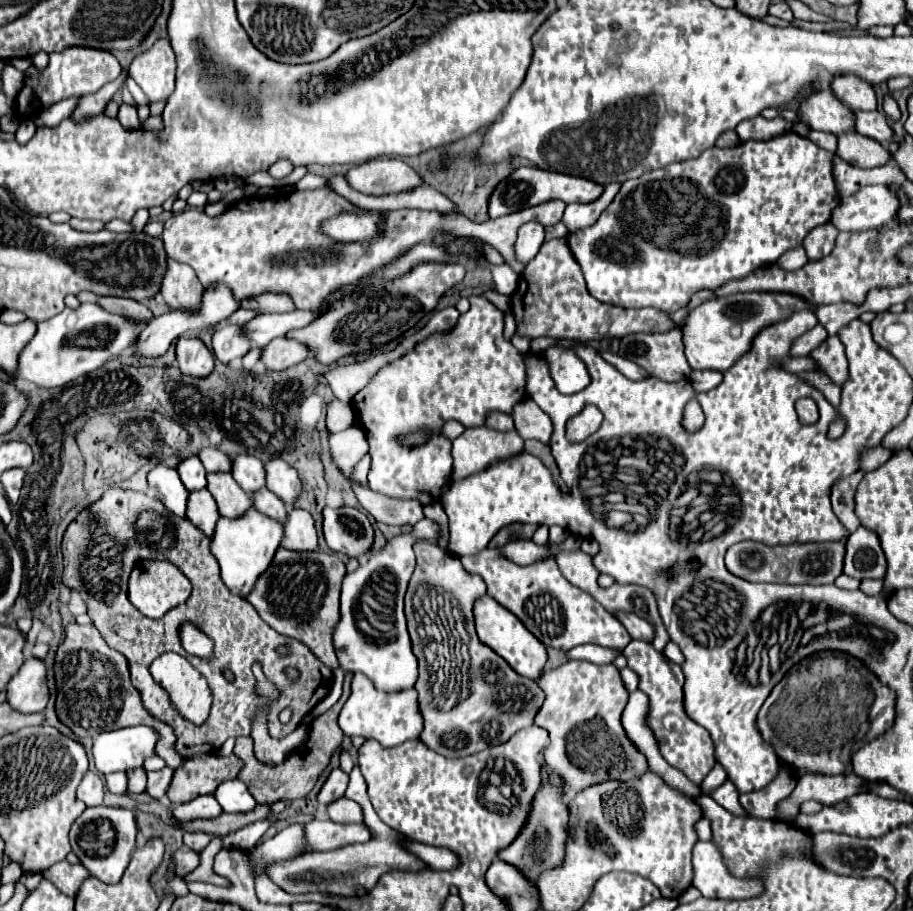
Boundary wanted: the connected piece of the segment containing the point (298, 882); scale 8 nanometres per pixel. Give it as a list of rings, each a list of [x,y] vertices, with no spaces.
[[[358,765],[350,773],[350,785],[346,789],[346,797],[350,797],[362,805],[364,823],[368,823],[374,837],[366,843],[352,843],[352,845],[344,845],[344,847],[338,847],[334,851],[324,851],[324,853],[308,853],[308,855],[268,867],[270,877],[284,891],[290,891],[290,893],[322,891],[322,893],[330,893],[330,895],[364,895],[366,891],[370,891],[376,885],[378,877],[384,873],[390,873],[390,871],[416,873],[416,871],[428,869],[428,863],[424,863],[422,859],[416,859],[416,855],[412,855],[412,851],[408,851],[406,847],[400,847],[400,843],[406,843],[406,837],[402,833],[396,833],[394,829],[390,829],[388,825],[384,825],[380,821],[380,817],[376,815],[376,811],[370,805],[370,799],[366,793],[366,783],[364,783],[364,777],[360,775]]]

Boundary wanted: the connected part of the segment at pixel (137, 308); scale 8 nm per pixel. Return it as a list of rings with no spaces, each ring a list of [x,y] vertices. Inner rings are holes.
[[[96,297],[96,303],[104,307],[106,311],[112,311],[116,315],[124,315],[126,319],[136,319],[136,323],[148,323],[154,315],[152,311],[132,299],[122,299],[122,297]]]

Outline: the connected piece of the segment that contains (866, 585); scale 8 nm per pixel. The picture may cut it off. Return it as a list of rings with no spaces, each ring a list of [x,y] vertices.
[[[866,579],[860,583],[860,591],[864,591],[866,595],[878,595],[882,591],[884,583],[882,581],[876,581],[876,579]]]

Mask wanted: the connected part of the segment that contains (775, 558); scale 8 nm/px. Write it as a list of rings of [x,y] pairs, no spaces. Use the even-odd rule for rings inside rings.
[[[846,539],[830,543],[804,543],[804,545],[776,545],[768,547],[756,541],[740,541],[726,551],[726,567],[736,577],[754,583],[808,583],[824,585],[834,583],[842,575]]]

